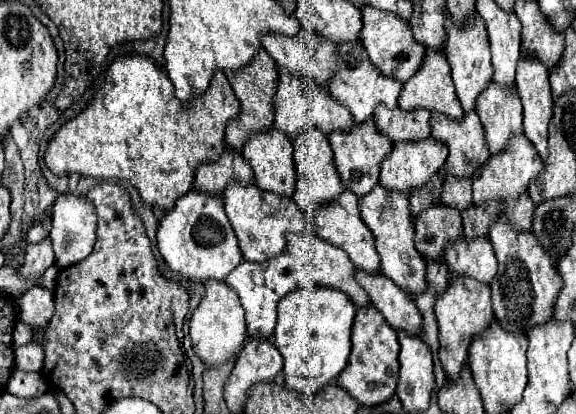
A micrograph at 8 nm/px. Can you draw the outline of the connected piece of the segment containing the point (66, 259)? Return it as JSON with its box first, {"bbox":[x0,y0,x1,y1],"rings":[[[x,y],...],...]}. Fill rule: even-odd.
{"bbox":[50,194,96,268],"rings":[[[60,194],[56,198],[56,202],[52,206],[50,238],[52,238],[52,246],[54,246],[56,264],[60,268],[76,264],[92,252],[94,242],[96,242],[96,218],[94,218],[94,208],[88,202],[88,198],[78,198],[72,194]]]}

